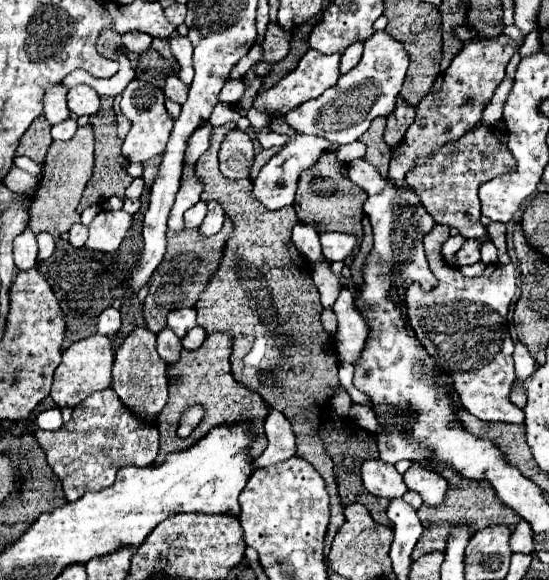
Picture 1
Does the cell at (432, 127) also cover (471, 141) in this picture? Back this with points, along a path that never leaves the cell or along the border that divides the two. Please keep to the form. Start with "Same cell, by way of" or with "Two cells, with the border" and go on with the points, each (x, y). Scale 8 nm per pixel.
Two cells, with the border (415, 163), (419, 157), (426, 157), (435, 152), (440, 146), (448, 142), (455, 142), (458, 138), (464, 136), (466, 132), (473, 130), (479, 125)

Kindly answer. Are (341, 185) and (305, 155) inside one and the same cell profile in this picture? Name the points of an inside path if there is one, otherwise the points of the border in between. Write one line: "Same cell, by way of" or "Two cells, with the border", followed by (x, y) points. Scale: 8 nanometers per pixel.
Two cells, with the border (292, 205), (295, 202), (297, 185), (301, 173), (304, 170), (311, 168), (320, 159), (322, 152), (331, 151)

